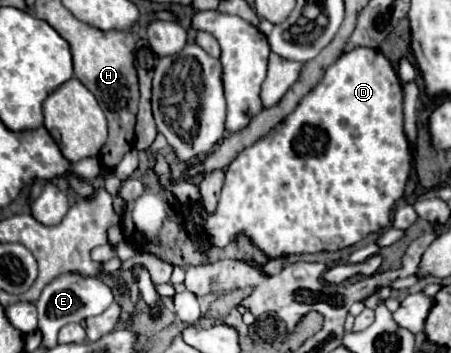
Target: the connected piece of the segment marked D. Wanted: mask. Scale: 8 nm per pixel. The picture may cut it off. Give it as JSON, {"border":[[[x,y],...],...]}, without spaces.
{"border":[[[355,48],[355,50],[339,56],[337,62],[333,62],[325,70],[323,80],[299,102],[295,112],[291,112],[283,120],[283,124],[275,126],[267,136],[257,140],[253,146],[245,148],[231,162],[231,166],[225,172],[225,184],[219,194],[217,210],[215,210],[215,214],[207,216],[205,230],[207,230],[211,244],[215,244],[215,246],[227,246],[229,242],[237,240],[239,236],[247,236],[251,240],[251,244],[255,248],[259,248],[261,252],[265,252],[269,258],[289,256],[289,254],[313,254],[313,252],[323,252],[323,250],[343,250],[343,248],[357,244],[359,240],[367,238],[373,232],[381,232],[383,228],[387,228],[391,224],[391,210],[393,210],[395,202],[403,196],[405,182],[409,178],[409,170],[411,170],[411,150],[409,150],[409,142],[407,142],[407,136],[403,130],[403,92],[401,92],[397,72],[393,70],[391,62],[379,50]]]}

